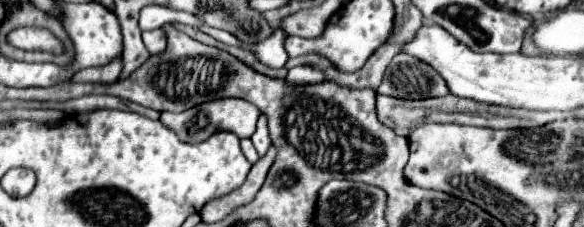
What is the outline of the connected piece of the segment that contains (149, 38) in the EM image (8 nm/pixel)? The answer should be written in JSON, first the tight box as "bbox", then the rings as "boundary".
{"bbox":[142,29,166,55],"boundary":[[[154,29],[154,31],[144,31],[142,33],[142,39],[144,39],[144,45],[148,49],[150,55],[160,55],[164,53],[166,49],[166,39],[164,39],[164,33],[160,29]]]}

